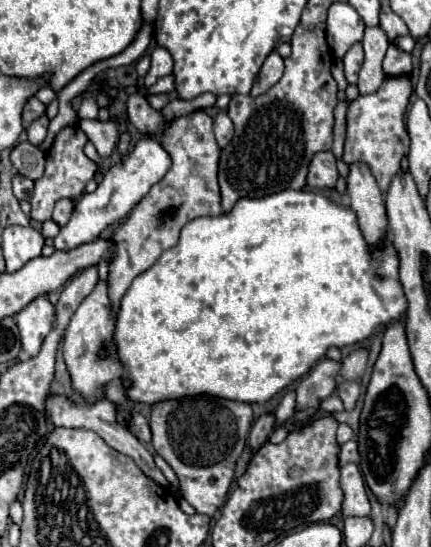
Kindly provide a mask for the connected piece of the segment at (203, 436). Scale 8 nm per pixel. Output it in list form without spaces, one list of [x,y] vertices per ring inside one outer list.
[[[213,395],[169,399],[151,407],[149,425],[153,431],[153,447],[177,473],[183,499],[187,499],[197,513],[213,517],[225,503],[233,481],[235,461],[245,449],[251,423],[253,411],[249,403],[219,399]]]

